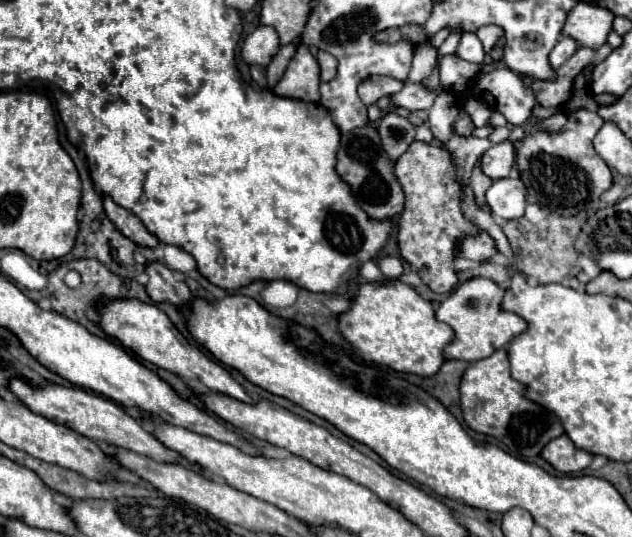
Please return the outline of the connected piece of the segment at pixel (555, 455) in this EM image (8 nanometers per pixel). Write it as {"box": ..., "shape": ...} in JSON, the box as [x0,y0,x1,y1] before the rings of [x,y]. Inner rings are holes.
{"box":[541,435,593,473],"shape":[[[561,435],[547,443],[545,449],[541,451],[541,457],[561,473],[583,471],[593,461],[593,455],[583,449],[577,449],[567,435]]]}

